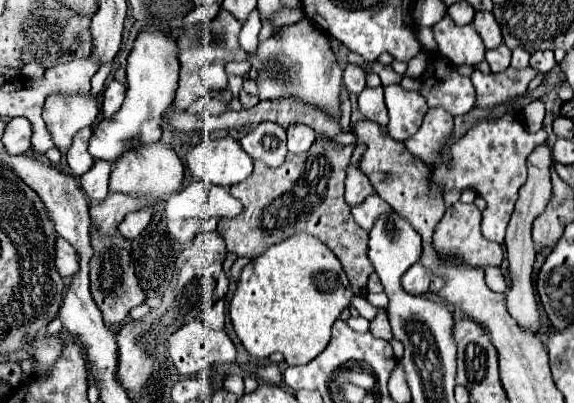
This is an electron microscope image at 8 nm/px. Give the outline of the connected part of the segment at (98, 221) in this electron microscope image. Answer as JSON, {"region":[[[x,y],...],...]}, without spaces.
{"region":[[[109,192],[109,196],[103,202],[93,204],[89,208],[89,216],[91,216],[91,224],[95,226],[99,234],[115,234],[125,214],[141,210],[141,208],[145,208],[145,198],[133,200],[129,196]]]}

